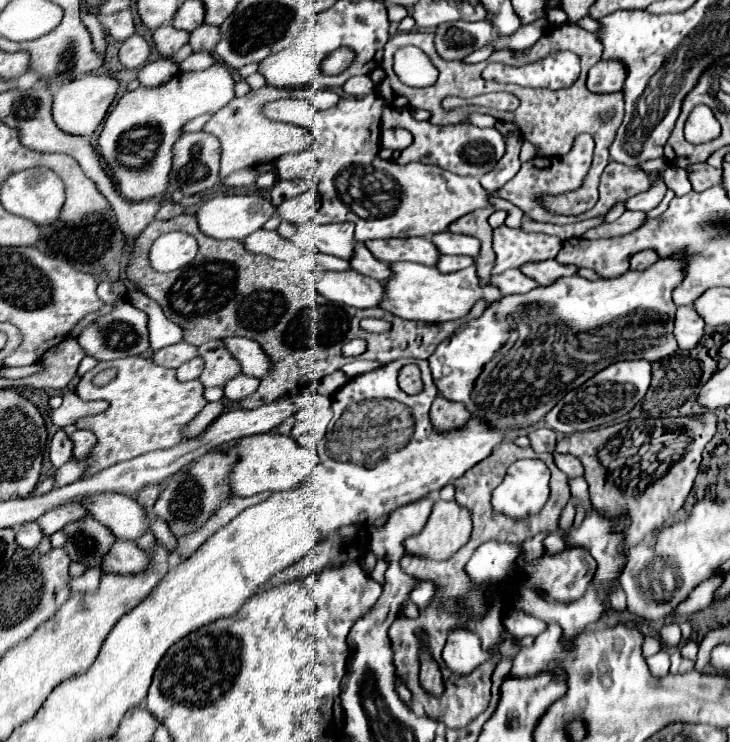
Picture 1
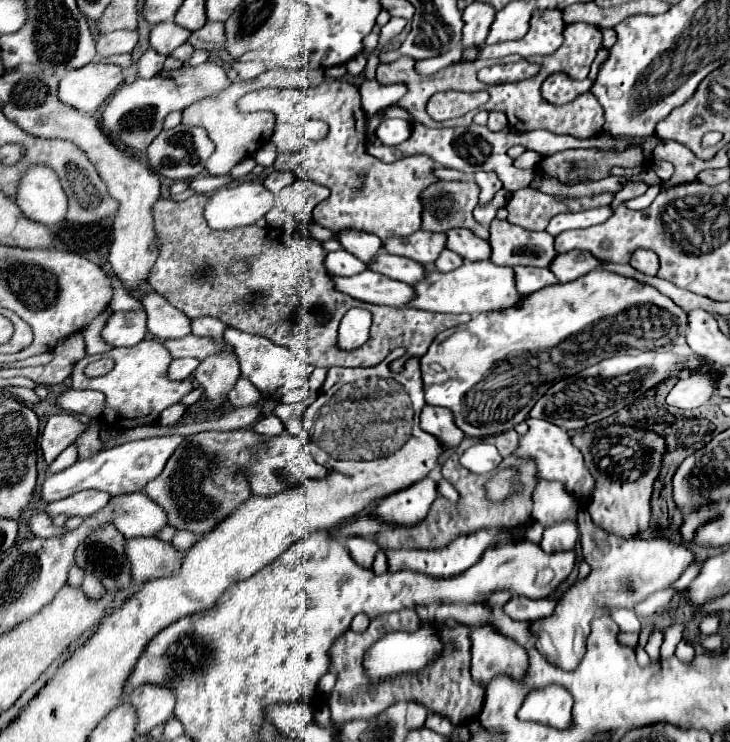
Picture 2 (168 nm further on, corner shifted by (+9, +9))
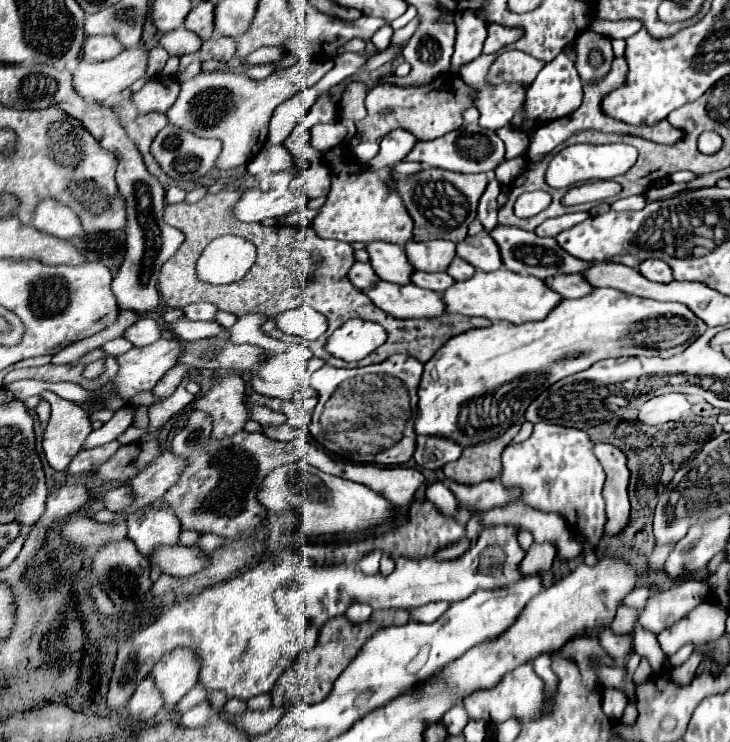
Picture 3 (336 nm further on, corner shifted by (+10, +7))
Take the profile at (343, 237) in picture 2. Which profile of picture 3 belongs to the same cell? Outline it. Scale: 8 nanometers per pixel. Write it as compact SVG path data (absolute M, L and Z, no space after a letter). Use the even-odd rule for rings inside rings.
M374 241L366 245L366 251L370 255L370 265L380 279L390 283L410 283L414 267L408 263L402 245Z

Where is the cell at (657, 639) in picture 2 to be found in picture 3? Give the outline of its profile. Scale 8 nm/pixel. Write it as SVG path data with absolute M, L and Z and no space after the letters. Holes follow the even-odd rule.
M642 658L636 672L633 675L633 682L635 684L643 683L643 682L647 681L648 679L650 679L652 674L653 674L653 672L651 670L651 667L650 667L647 659Z

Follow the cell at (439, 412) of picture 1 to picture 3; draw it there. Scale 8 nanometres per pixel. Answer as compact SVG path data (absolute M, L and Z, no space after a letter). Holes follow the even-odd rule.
M418 437L414 461L424 469L440 469L450 461L456 461L462 453L460 445L446 441L446 437Z

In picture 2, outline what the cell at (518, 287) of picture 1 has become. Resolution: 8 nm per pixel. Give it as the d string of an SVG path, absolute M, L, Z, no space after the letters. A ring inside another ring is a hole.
M515 267L517 275L517 287L523 295L535 293L543 287L559 283L559 279L549 269L537 269L537 267Z

